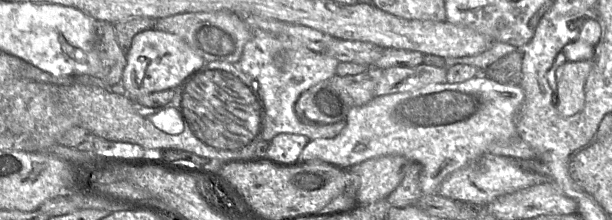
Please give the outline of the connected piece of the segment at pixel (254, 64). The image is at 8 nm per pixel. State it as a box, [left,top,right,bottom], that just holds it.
[234,27,346,142]

